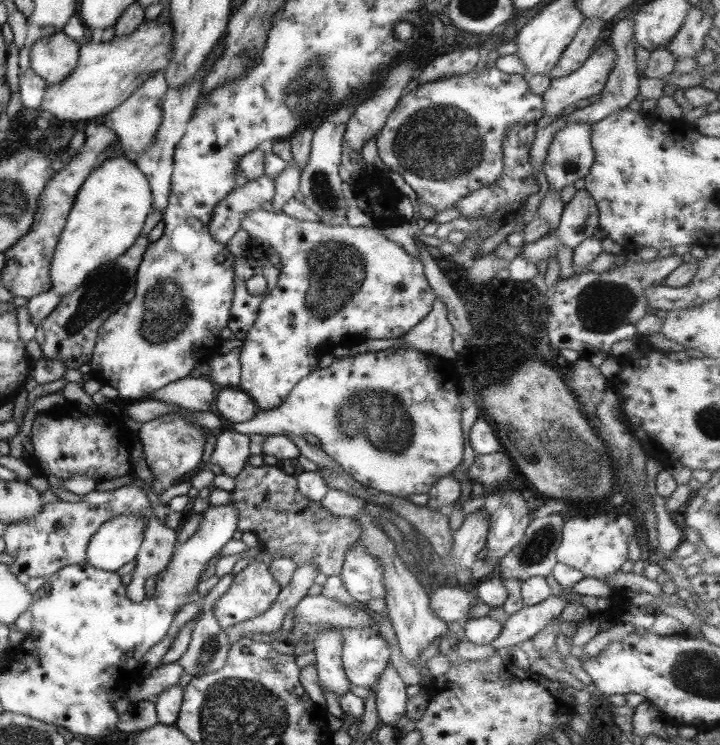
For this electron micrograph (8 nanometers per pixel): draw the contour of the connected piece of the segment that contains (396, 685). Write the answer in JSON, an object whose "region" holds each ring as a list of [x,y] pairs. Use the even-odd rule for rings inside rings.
{"region":[[[387,663],[374,686],[377,718],[383,726],[395,727],[397,720],[404,715],[405,687],[393,664]]]}

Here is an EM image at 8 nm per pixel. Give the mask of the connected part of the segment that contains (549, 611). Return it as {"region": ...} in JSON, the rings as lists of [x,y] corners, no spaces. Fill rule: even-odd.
{"region":[[[549,595],[541,602],[525,606],[502,620],[500,633],[489,645],[493,648],[519,645],[520,642],[530,639],[539,629],[551,620],[557,618],[565,606],[563,597]]]}

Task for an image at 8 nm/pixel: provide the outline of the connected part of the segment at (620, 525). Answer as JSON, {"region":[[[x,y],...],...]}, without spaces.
{"region":[[[599,514],[599,516],[573,516],[562,520],[562,539],[555,549],[555,560],[575,570],[579,570],[585,578],[596,578],[605,583],[608,574],[613,574],[628,560],[627,541],[634,537],[633,523],[627,516],[617,514]]]}

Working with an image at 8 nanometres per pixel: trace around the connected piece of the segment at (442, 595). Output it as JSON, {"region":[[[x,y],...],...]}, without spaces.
{"region":[[[455,584],[436,586],[433,588],[431,596],[429,596],[428,607],[439,620],[445,623],[457,621],[463,624],[469,620],[467,613],[471,606],[473,606],[475,598],[479,600],[476,595],[474,584],[470,585],[468,588],[459,588]]]}

